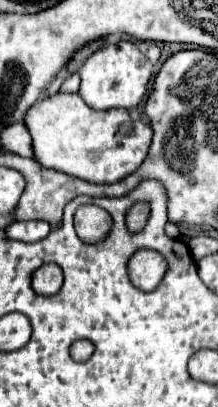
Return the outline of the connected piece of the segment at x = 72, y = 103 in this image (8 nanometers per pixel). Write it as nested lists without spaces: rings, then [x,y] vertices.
[[[58,92],[44,98],[28,110],[24,122],[32,134],[36,160],[42,166],[98,184],[112,184],[136,172],[152,144],[152,128],[134,120],[128,110],[96,112],[78,94]]]

